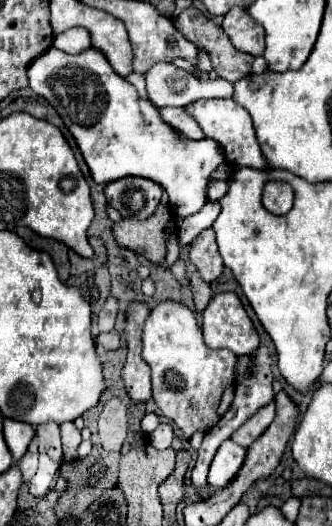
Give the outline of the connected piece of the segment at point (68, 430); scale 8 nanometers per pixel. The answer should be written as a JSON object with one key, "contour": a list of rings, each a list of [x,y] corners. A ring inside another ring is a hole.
{"contour":[[[64,423],[62,427],[62,445],[64,445],[64,455],[66,455],[66,461],[72,461],[74,455],[76,455],[76,447],[80,445],[80,431],[76,429],[74,423]]]}

